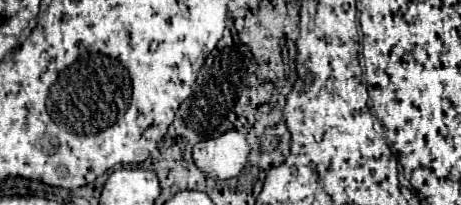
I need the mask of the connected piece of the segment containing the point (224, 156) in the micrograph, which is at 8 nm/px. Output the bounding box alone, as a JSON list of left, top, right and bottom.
[193,131,250,180]

